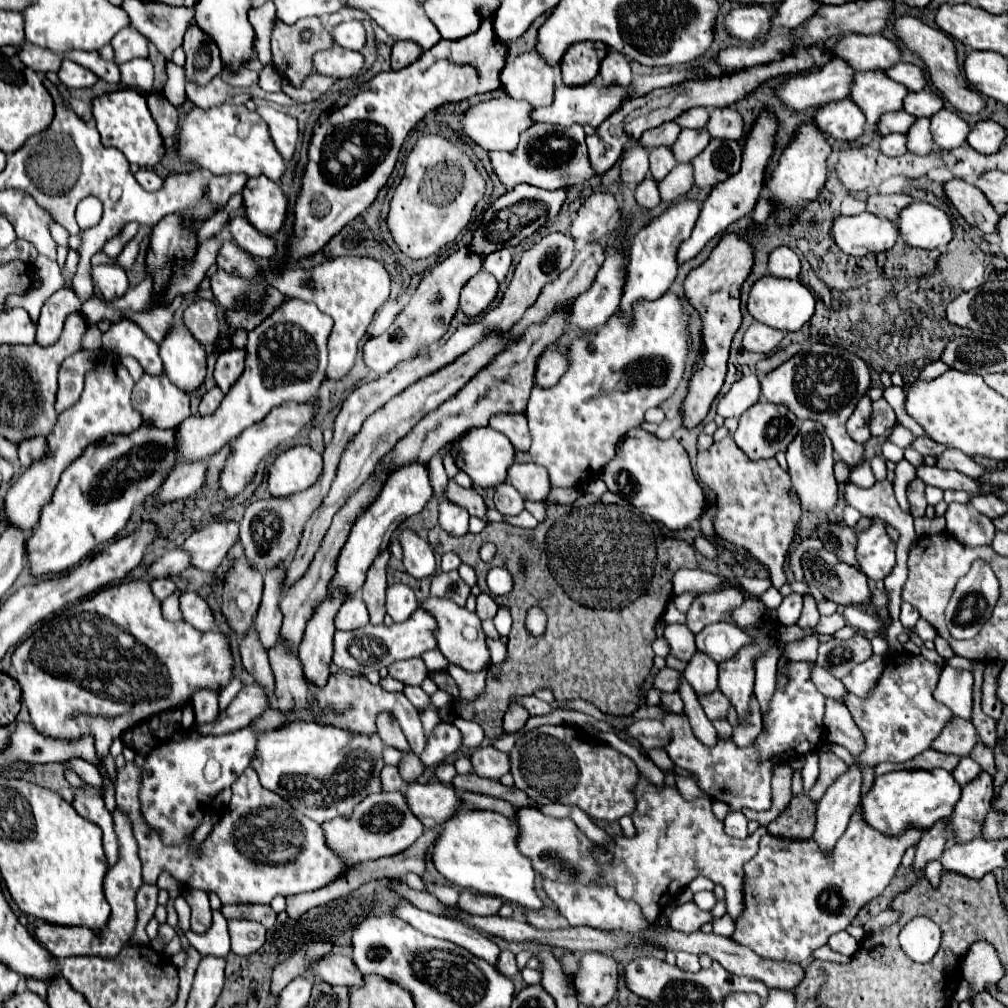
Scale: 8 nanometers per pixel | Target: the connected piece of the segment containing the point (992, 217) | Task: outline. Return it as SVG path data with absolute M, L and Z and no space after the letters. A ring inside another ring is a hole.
M952 178L944 184L944 192L970 226L978 228L984 234L996 234L1000 214L976 186L960 178Z

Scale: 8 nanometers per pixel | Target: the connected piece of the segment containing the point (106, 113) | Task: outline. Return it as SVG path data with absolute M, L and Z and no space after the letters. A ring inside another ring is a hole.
M120 88L120 90L114 90L110 94L102 94L102 96L92 100L92 114L94 114L94 120L96 120L96 130L100 132L102 144L118 148L130 164L138 164L140 168L154 168L162 160L164 142L162 142L162 136L158 136L158 128L156 128L152 116L150 116L150 110L146 106L146 98L140 96L140 92L136 92L132 88Z

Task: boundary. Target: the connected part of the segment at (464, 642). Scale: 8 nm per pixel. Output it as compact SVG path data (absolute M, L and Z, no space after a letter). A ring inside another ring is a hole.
M426 598L420 604L422 610L430 612L436 620L436 630L434 630L434 638L438 644L438 650L444 654L444 658L468 672L480 672L488 662L490 662L490 652L486 648L484 642L484 632L480 628L480 618L474 612L468 612L466 608L454 604L452 600L446 598Z

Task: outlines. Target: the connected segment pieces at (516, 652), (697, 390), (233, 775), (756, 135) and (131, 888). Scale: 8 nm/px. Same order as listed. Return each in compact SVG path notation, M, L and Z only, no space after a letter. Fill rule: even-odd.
M606 492L602 498L582 494L574 504L546 502L546 522L542 522L542 528L538 524L534 530L524 530L506 522L490 522L480 534L468 532L466 536L450 536L442 532L442 528L434 526L430 530L428 542L436 554L442 556L446 552L454 552L464 564L472 566L480 588L488 588L484 574L492 566L506 568L514 580L514 586L508 594L494 596L498 604L510 608L514 618L512 630L508 634L508 658L502 664L490 664L486 688L482 690L482 694L476 696L472 702L462 702L460 690L448 672L430 672L430 678L436 682L436 686L452 696L452 712L458 718L476 720L490 740L496 740L504 734L502 718L512 698L534 694L542 688L550 688L556 700L584 698L596 704L604 714L632 714L640 706L640 684L652 668L652 642L656 640L654 624L664 614L664 606L672 592L672 576L680 568L698 568L694 548L686 540L666 538L660 532L660 526L650 516L644 516L630 502L612 492ZM486 542L492 542L498 548L492 562L482 562L478 556L482 544ZM520 560L524 560L526 564L524 570L520 568ZM532 606L542 608L548 616L548 626L542 636L532 636L526 630L526 612Z
M726 232L722 240L718 242L718 246L712 250L710 258L702 266L694 268L684 282L688 302L702 314L702 320L704 320L702 358L698 358L696 362L694 378L690 382L690 390L684 400L684 408L700 408L700 420L708 414L712 400L718 396L724 384L730 344L732 344L734 332L742 324L740 288L744 280L748 278L752 264L754 264L754 246L748 242L748 238L736 232Z
M310 706L308 710L298 712L296 716L282 716L278 710L266 710L252 726L242 728L240 732L224 736L186 736L170 738L158 748L152 748L142 764L140 772L140 816L142 820L160 834L166 846L180 846L192 838L194 830L202 824L204 812L210 802L224 788L232 786L234 780L250 766L254 756L254 736L256 730L280 728L286 722L314 720L316 712Z
M762 112L758 122L756 122L756 126L750 130L750 136L746 140L740 172L734 174L730 180L726 180L726 184L718 184L718 188L714 188L714 192L704 202L690 240L686 240L686 244L682 244L682 248L678 252L680 264L684 264L686 260L694 258L706 246L706 242L710 242L716 234L726 232L726 228L732 222L736 222L738 218L742 218L742 216L752 212L752 206L756 204L756 200L760 196L760 190L764 186L764 168L766 168L768 158L770 158L770 154L774 150L774 134L776 134L776 118L772 114L768 114L768 112Z
M114 810L112 812L112 820L114 820L114 830L118 836L118 846L120 851L118 854L118 864L114 864L106 872L104 878L104 892L106 892L106 900L112 908L108 924L102 932L94 932L86 926L60 926L60 924L50 924L50 922L42 922L36 920L34 924L34 936L36 940L50 952L54 954L58 960L68 958L68 956L102 956L102 958L114 958L120 948L124 944L128 944L134 936L134 928L136 928L136 892L142 886L142 872L140 872L140 858L138 858L138 844L136 838L132 834L132 822L128 818L128 814L124 810Z

